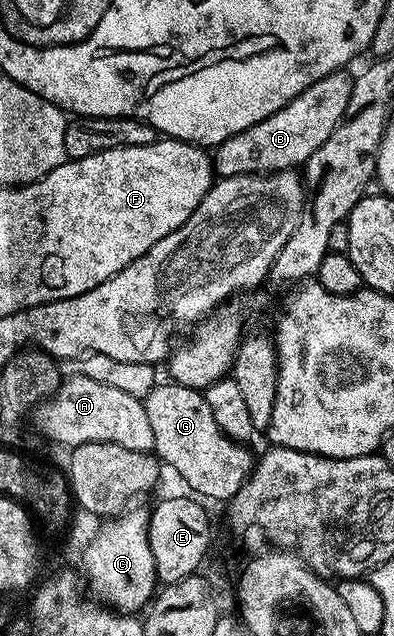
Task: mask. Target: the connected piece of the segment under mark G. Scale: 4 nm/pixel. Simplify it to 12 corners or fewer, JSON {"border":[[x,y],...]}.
{"border":[[202,390],[143,399],[154,454],[204,500],[230,501],[256,456],[217,425]]}

